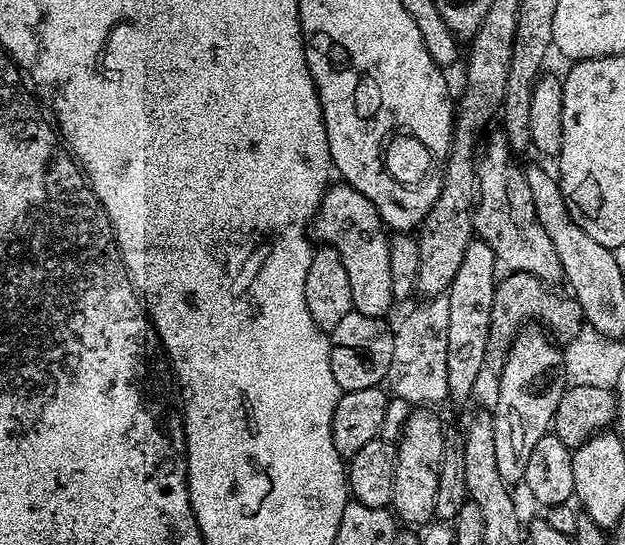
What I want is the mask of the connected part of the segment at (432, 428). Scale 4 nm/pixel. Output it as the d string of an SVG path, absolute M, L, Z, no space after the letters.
M432 408L413 409L412 415L406 420L402 428L400 441L395 443L396 448L396 475L394 476L394 496L391 509L401 523L412 528L420 528L436 518L434 512L434 496L438 492L438 476L442 464L442 440L444 439L445 423L440 423L440 418Z

